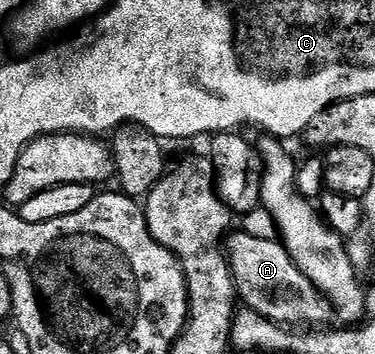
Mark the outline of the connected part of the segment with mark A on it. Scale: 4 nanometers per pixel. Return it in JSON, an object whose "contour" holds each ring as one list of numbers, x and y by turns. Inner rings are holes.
{"contour":[[240,229,227,236,226,254,228,262,232,265,232,277,236,280,236,294,239,302,247,310,258,313,262,317,266,317,270,321,274,321,289,329,300,329,303,327,312,329,317,325,331,324,328,322,334,319,332,302,321,291,317,291,316,286,302,273,302,269,298,269,298,265,292,260,283,243,276,239,261,241,259,237,250,237,250,233]]}

